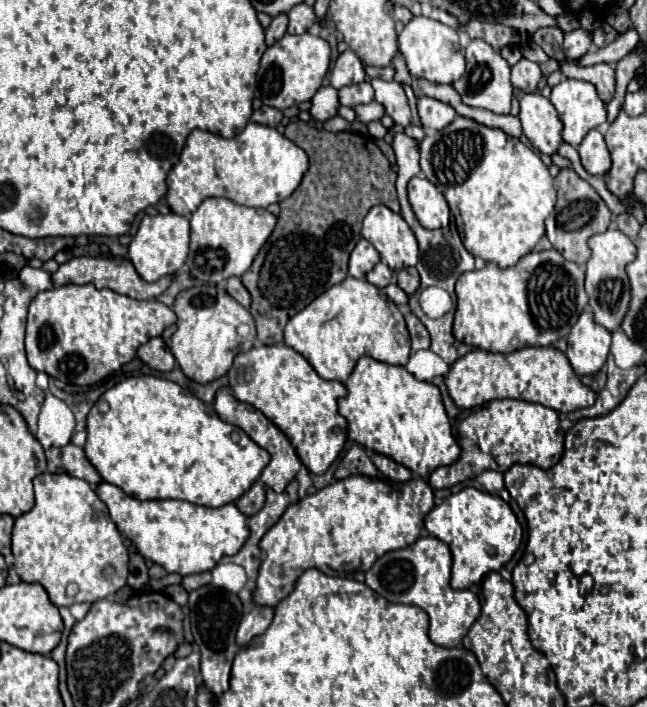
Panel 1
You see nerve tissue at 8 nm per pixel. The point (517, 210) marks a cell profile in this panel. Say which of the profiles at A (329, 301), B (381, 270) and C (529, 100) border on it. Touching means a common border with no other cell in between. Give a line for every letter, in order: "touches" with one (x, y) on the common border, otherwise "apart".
A: apart
B: apart
C: touches (533, 148)

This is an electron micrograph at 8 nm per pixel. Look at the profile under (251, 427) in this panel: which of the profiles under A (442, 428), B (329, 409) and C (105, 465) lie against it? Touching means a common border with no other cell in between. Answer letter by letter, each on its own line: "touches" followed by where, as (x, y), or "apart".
A: apart
B: touches (270, 421)
C: touches (246, 435)

